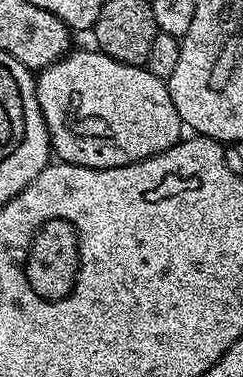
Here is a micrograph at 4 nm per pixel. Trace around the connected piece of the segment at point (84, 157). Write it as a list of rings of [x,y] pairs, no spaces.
[[[99,49],[91,50],[73,50],[35,76],[38,105],[46,121],[48,140],[52,143],[55,158],[73,163],[75,167],[110,169],[141,163],[143,159],[154,157],[180,142],[180,114],[178,109],[174,109],[167,82],[154,77],[147,66],[122,64],[104,55]]]

